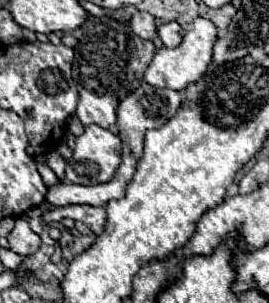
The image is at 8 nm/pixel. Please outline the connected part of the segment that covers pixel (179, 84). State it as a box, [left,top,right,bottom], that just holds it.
[145,18,217,90]

